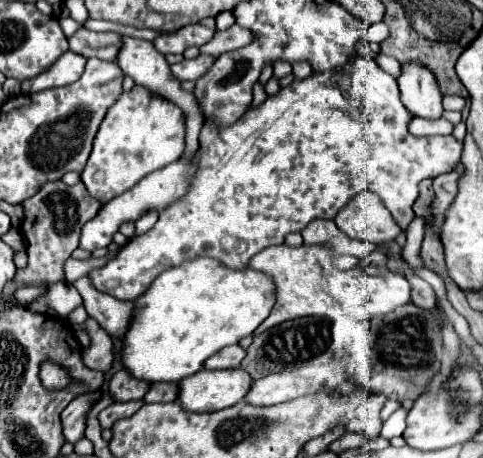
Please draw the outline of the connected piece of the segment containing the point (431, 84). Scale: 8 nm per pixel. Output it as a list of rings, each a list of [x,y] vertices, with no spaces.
[[[407,63],[401,67],[401,77],[397,79],[401,101],[413,117],[441,119],[441,93],[433,79],[433,73],[419,63]]]

